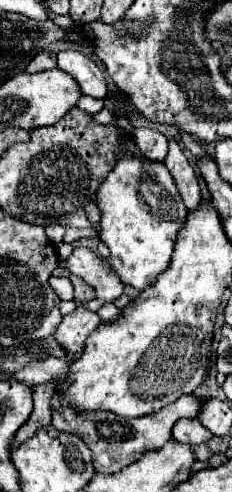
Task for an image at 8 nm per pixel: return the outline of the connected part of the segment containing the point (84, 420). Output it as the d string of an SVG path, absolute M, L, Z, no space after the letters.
M57 393L51 399L53 407L53 421L51 425L57 427L57 431L65 431L71 435L77 435L85 441L85 445L93 453L93 467L97 473L117 473L129 463L137 461L143 453L155 451L163 447L167 441L171 441L171 429L173 423L181 417L197 417L201 399L193 395L183 395L177 401L169 403L169 407L163 407L157 413L139 417L139 419L129 419L121 417L115 413L105 413L105 411L89 411L89 413L75 413Z

